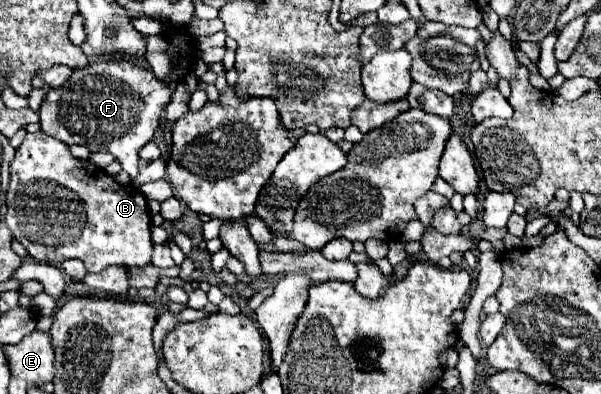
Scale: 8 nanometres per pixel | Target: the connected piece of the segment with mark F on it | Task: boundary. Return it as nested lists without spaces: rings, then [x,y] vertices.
[[[172,28],[168,32],[168,44],[170,44],[170,82],[164,82],[156,78],[150,66],[142,58],[128,56],[128,54],[110,54],[108,60],[98,60],[100,64],[88,64],[86,68],[76,68],[72,76],[66,80],[66,84],[48,90],[38,114],[40,114],[40,130],[48,136],[54,136],[68,146],[82,144],[90,152],[110,152],[116,156],[116,160],[122,164],[122,170],[130,174],[132,182],[138,174],[138,162],[140,162],[140,150],[146,142],[152,140],[152,134],[160,126],[160,116],[168,102],[172,100],[178,82],[192,70],[194,64],[194,50],[196,50],[196,38],[186,32],[186,28]]]

